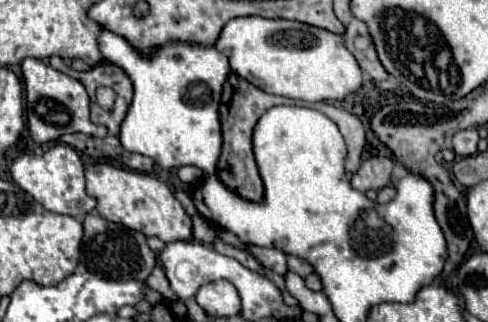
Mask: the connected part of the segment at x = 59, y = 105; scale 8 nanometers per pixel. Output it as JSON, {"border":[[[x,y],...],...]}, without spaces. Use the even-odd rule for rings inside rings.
{"border":[[[25,59],[21,65],[25,91],[27,91],[27,121],[33,143],[43,147],[57,141],[65,133],[87,133],[87,135],[105,135],[105,127],[97,127],[89,121],[89,95],[85,87],[71,79],[69,75],[47,67],[39,59]]]}

